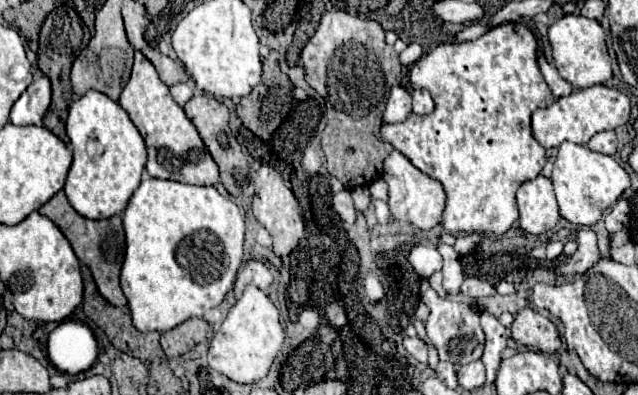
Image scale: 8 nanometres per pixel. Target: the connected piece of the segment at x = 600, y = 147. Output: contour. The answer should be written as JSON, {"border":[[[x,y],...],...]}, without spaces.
{"border":[[[601,131],[595,137],[591,137],[587,147],[597,153],[615,155],[617,153],[617,135],[615,135],[615,131]]]}

